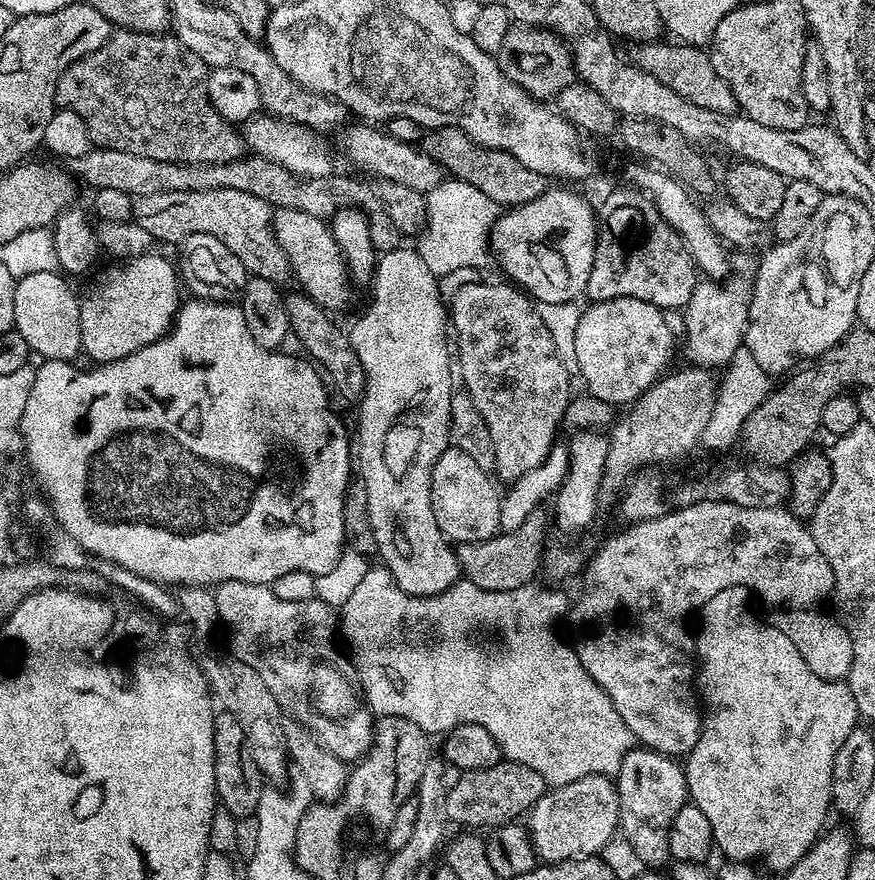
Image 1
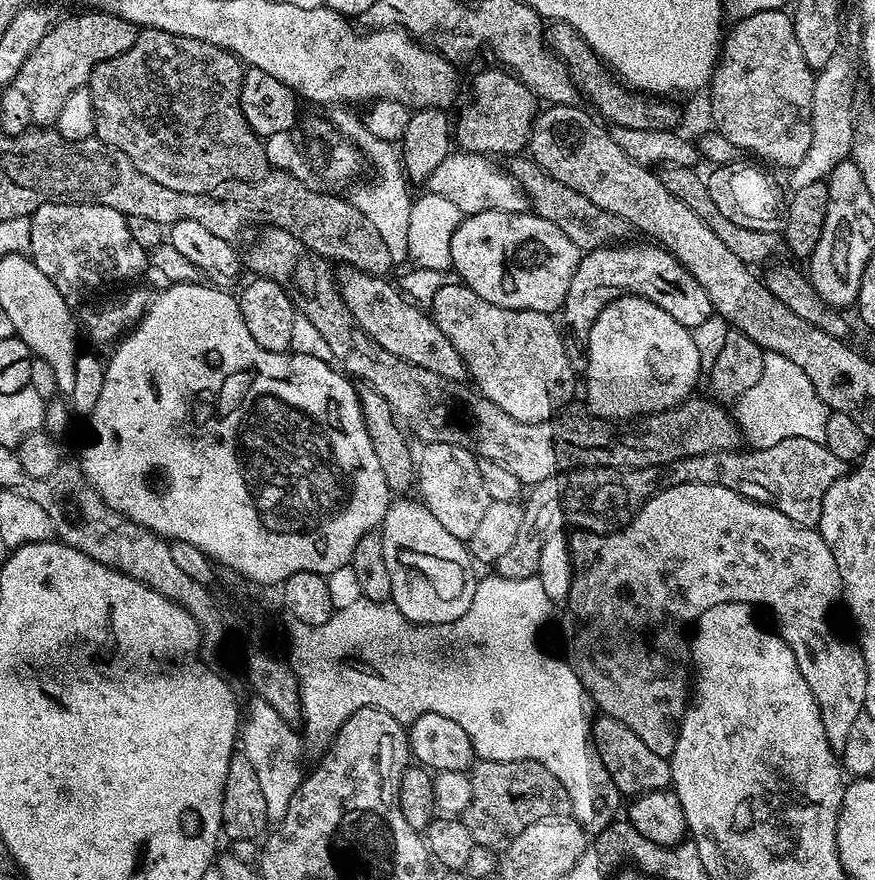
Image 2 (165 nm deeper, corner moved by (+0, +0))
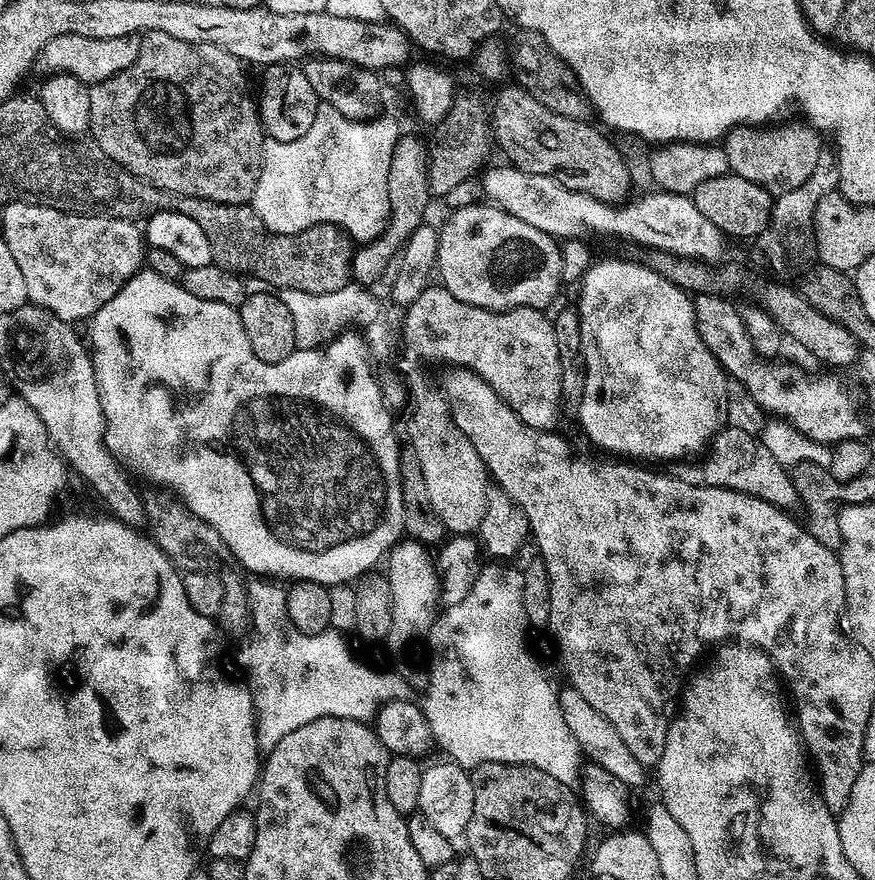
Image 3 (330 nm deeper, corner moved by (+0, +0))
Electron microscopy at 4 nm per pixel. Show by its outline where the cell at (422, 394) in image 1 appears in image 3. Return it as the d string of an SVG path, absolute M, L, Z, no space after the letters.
M401 539L388 553L387 564L386 575L392 595L392 621L386 647L392 652L404 652L415 640L423 636L425 639L431 633L432 624L438 618L435 608L440 604L440 579L433 553L417 540Z

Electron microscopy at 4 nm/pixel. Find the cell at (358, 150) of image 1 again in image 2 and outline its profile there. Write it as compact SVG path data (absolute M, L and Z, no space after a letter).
M452 150L438 166L434 166L434 174L426 181L428 192L438 194L448 201L454 202L464 216L473 216L483 212L527 212L530 208L528 195L524 187L514 179L503 167L500 168L487 155L476 155L463 150Z

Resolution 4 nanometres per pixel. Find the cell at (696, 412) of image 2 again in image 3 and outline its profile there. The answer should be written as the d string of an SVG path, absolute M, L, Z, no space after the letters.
M726 426L717 433L715 448L716 453L694 475L695 483L703 484L706 488L725 488L750 494L754 498L762 498L762 502L770 502L770 506L775 508L792 510L792 507L800 504L793 473L770 454L760 438Z

